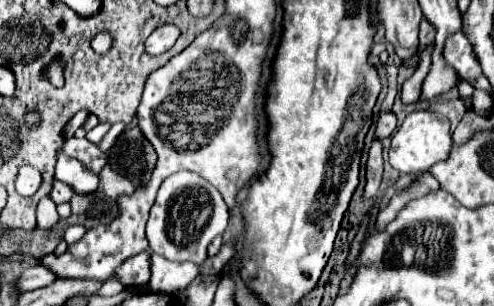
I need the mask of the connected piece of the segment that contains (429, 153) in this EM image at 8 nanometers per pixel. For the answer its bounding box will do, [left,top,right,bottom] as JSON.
[389,111,451,173]

